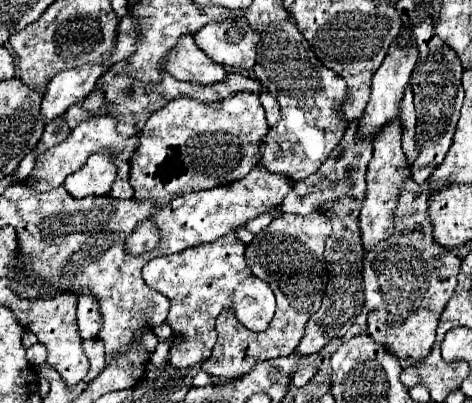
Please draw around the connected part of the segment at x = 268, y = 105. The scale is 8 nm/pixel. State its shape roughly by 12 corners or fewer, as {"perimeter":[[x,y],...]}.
{"perimeter":[[262,92],[260,102],[266,110],[268,126],[280,120],[278,102],[270,92]]}

